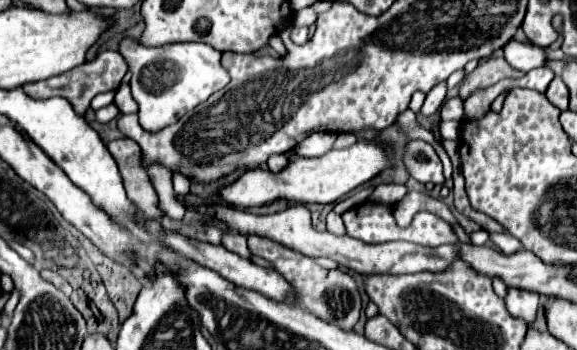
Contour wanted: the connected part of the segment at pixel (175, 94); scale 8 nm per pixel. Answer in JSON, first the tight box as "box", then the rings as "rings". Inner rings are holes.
{"box":[119,39,229,131],"rings":[[[123,39],[119,51],[133,73],[131,91],[139,105],[139,125],[145,131],[161,131],[163,127],[177,123],[187,111],[207,101],[215,91],[229,83],[229,75],[221,67],[221,53],[207,43],[143,47],[135,39]]]}

